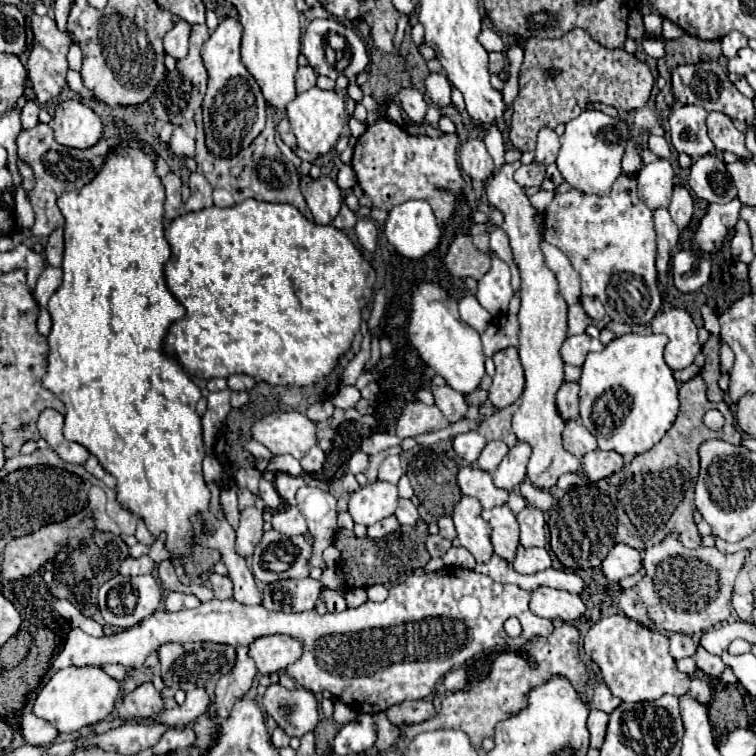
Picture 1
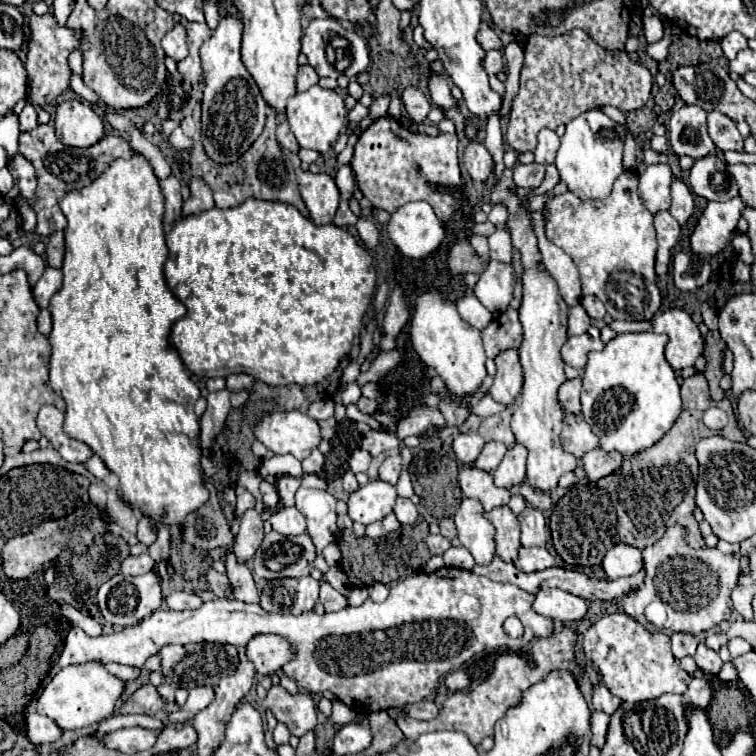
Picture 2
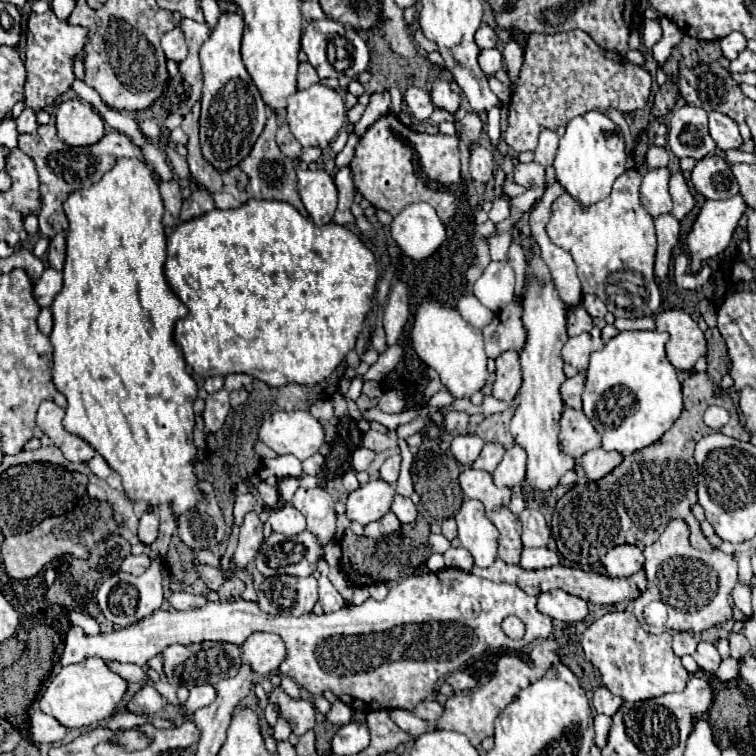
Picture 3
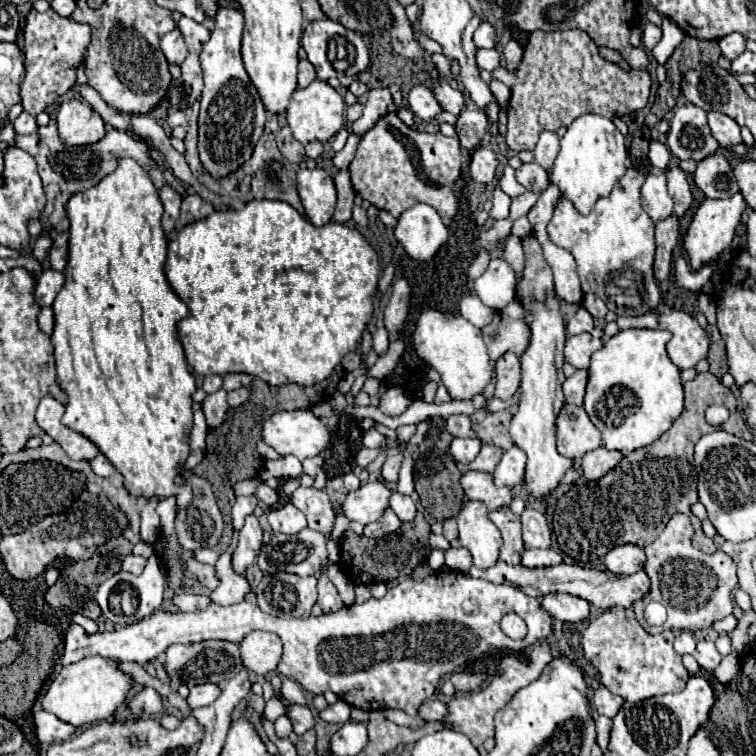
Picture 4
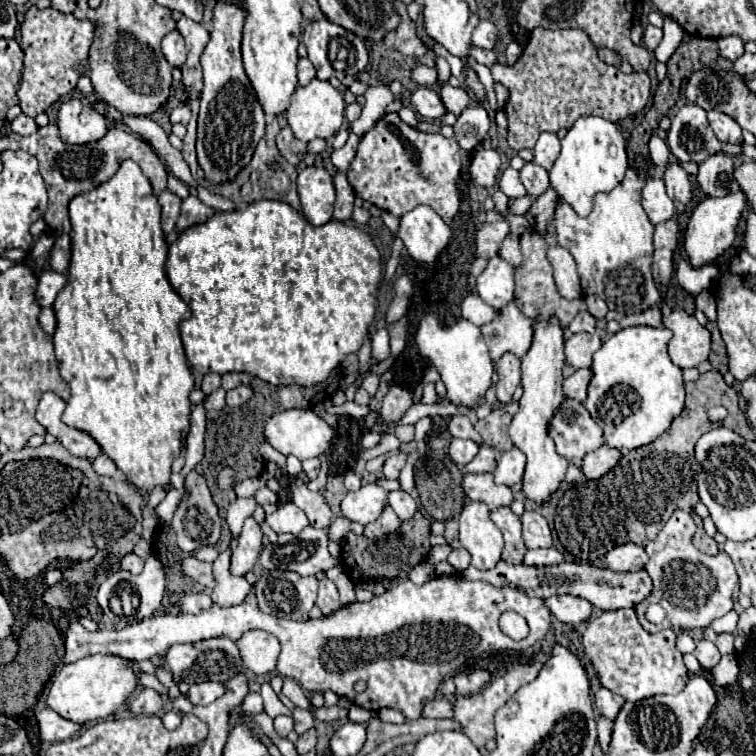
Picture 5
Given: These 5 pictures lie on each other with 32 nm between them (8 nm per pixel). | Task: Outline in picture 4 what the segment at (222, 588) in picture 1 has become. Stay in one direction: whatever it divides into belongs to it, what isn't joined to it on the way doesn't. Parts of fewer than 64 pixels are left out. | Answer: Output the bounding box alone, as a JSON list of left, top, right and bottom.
[186,558,218,590]

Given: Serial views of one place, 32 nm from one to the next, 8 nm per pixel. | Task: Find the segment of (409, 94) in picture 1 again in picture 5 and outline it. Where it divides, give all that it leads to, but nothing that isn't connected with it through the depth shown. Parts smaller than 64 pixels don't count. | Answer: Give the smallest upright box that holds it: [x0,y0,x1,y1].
[412,88,446,120]

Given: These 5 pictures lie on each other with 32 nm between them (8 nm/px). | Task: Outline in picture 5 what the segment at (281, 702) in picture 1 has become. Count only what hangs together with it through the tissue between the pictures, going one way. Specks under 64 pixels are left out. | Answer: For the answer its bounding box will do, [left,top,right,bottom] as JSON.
[292,708,314,734]

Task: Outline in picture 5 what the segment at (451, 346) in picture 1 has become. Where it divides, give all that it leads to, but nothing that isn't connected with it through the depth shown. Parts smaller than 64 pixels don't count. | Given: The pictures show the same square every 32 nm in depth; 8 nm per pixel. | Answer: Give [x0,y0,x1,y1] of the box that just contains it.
[414,314,494,410]

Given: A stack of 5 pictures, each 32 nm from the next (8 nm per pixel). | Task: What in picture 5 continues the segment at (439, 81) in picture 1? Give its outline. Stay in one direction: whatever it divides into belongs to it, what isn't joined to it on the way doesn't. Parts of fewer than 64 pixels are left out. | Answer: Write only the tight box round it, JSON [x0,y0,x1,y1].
[438,82,470,116]

